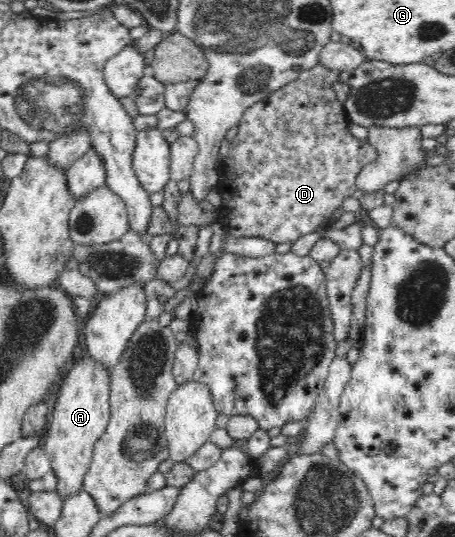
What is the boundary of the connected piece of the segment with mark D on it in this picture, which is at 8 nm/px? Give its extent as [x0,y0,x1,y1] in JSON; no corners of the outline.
[216,62,384,244]

